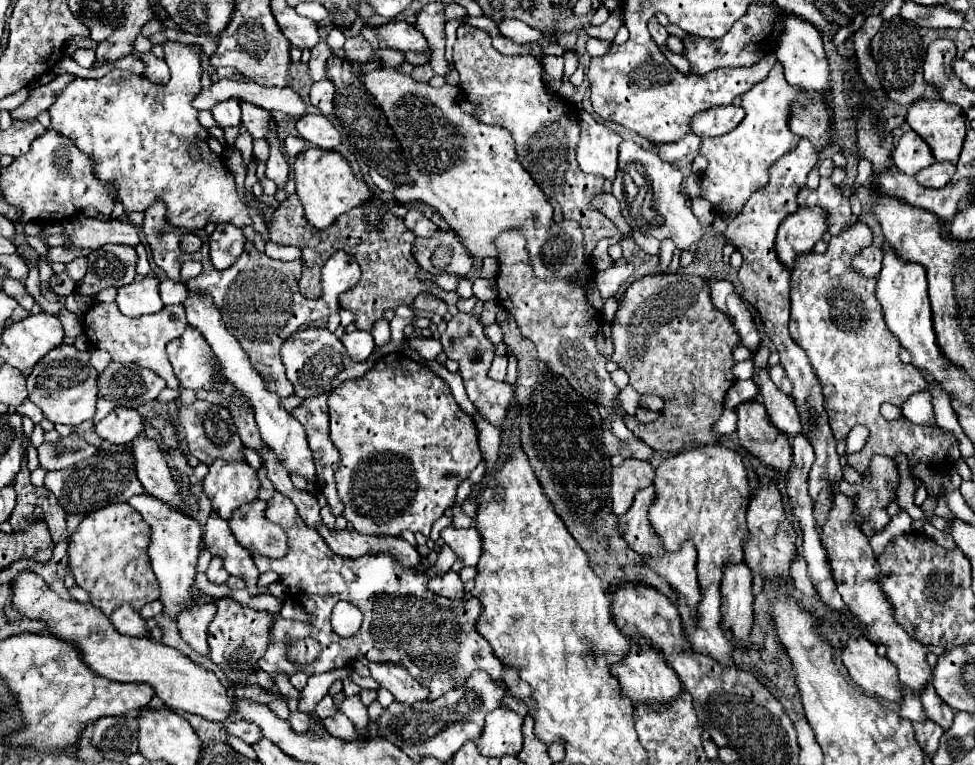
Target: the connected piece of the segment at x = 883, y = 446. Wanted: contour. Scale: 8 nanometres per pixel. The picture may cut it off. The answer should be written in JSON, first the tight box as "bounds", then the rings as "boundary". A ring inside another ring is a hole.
{"bounds":[790,221,958,475],"boundary":[[[854,221],[846,227],[846,231],[842,231],[842,235],[830,239],[828,251],[824,255],[808,253],[808,255],[802,255],[800,259],[796,259],[796,265],[792,271],[792,281],[790,281],[790,285],[792,285],[792,291],[790,291],[790,299],[792,299],[790,337],[808,353],[808,361],[810,361],[810,365],[822,385],[824,409],[828,411],[830,429],[832,429],[836,441],[846,439],[854,425],[864,425],[870,429],[866,449],[862,449],[854,455],[848,455],[850,467],[854,467],[862,475],[868,475],[870,473],[870,459],[874,455],[886,455],[898,465],[896,455],[902,453],[908,457],[910,467],[916,463],[926,463],[926,465],[934,465],[936,469],[942,471],[942,467],[948,465],[950,447],[954,443],[958,443],[954,433],[950,433],[942,427],[936,427],[936,425],[916,425],[916,423],[908,421],[904,415],[894,421],[886,421],[880,415],[880,405],[884,401],[902,407],[902,403],[908,397],[916,395],[920,391],[926,391],[928,383],[922,377],[922,373],[916,371],[916,367],[900,361],[900,357],[898,357],[900,341],[888,331],[888,327],[884,327],[884,313],[882,313],[882,307],[880,307],[876,293],[874,293],[876,279],[868,279],[850,267],[852,257],[868,245],[872,245],[872,231],[864,223]]]}

